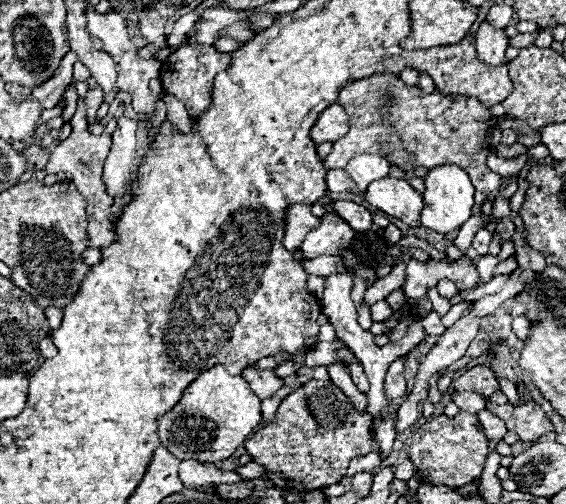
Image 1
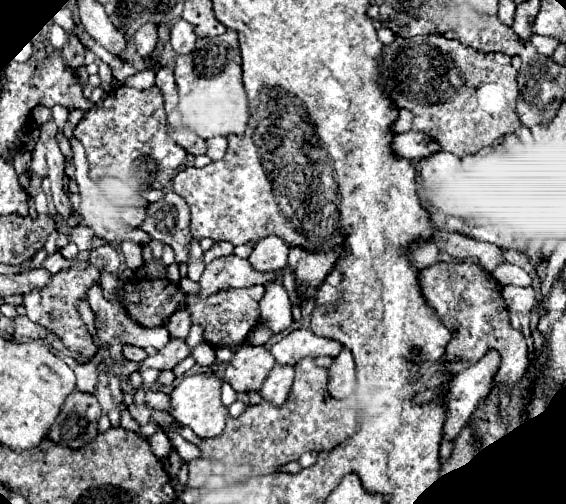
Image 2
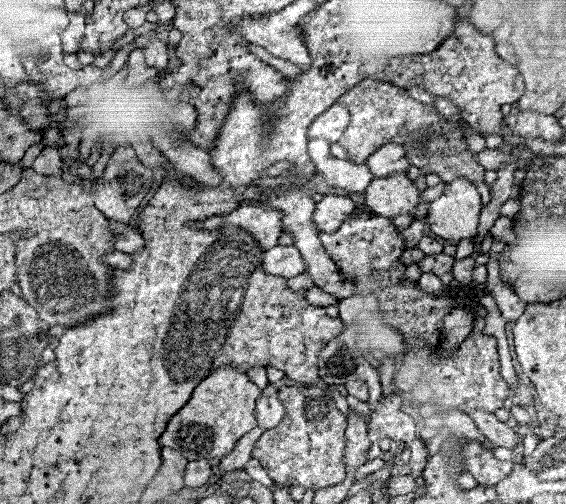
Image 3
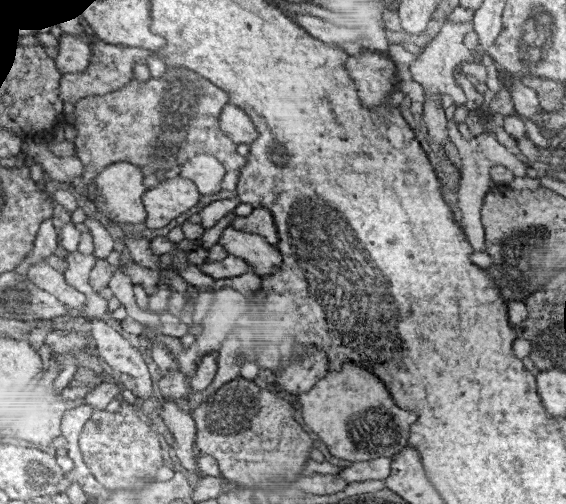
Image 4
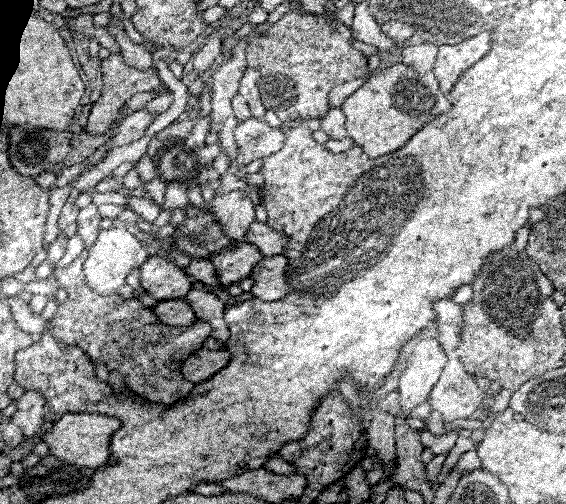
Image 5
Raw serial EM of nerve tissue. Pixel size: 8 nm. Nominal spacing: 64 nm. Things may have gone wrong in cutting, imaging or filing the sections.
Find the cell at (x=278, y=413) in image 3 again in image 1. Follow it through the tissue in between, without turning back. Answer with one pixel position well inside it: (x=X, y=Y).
(x=265, y=383)

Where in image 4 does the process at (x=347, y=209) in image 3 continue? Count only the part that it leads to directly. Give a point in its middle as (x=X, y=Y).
(x=263, y=258)

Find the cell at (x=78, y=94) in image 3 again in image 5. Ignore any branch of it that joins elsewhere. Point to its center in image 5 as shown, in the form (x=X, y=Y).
(x=443, y=442)

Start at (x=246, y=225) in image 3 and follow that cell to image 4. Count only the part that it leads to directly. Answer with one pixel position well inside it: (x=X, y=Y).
(x=259, y=222)

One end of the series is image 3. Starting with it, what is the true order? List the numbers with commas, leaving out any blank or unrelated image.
3, 2, 5, 1, 4

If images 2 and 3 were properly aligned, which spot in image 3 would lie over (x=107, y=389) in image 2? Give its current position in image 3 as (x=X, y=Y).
(x=504, y=285)

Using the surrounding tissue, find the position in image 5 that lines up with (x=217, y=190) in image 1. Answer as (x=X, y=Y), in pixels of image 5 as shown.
(x=332, y=328)

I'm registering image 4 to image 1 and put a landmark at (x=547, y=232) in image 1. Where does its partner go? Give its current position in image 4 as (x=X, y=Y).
(x=18, y=232)

